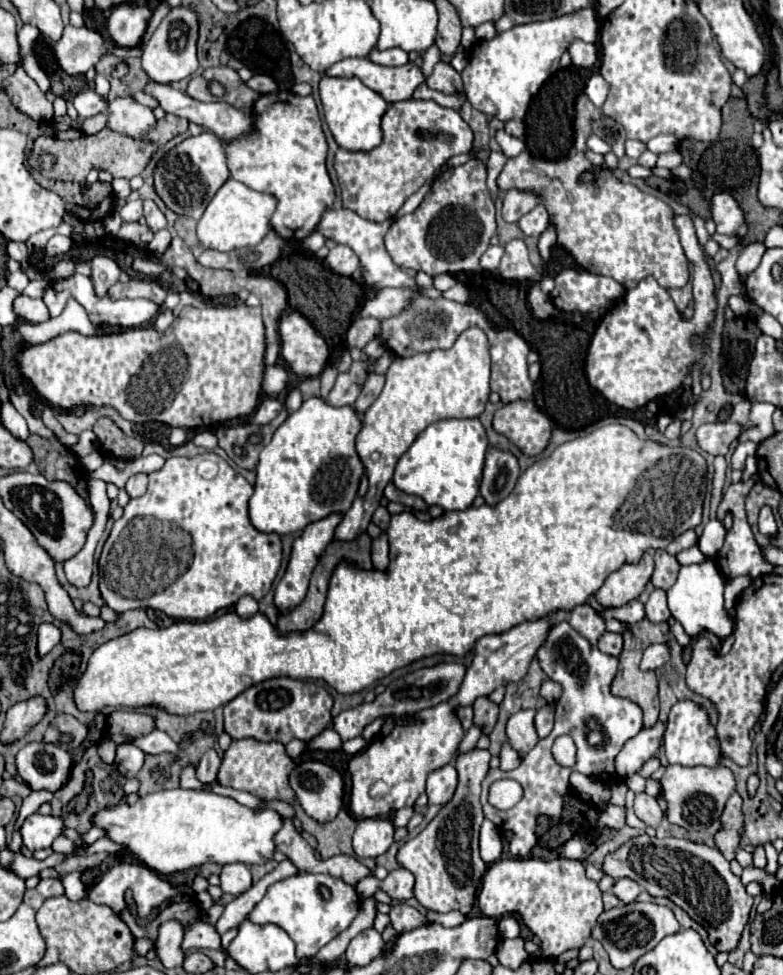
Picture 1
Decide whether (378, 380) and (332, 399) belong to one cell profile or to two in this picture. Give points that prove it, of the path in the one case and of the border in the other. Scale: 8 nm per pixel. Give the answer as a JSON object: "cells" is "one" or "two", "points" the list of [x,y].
{"cells":"two","points":[[353,406],[356,402],[356,399],[360,396],[363,384],[366,382],[366,379],[368,378],[368,374]]}

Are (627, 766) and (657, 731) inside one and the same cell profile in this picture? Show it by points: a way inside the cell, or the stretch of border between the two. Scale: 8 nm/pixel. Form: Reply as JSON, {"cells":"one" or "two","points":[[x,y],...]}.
{"cells":"one","points":[[645,737]]}

